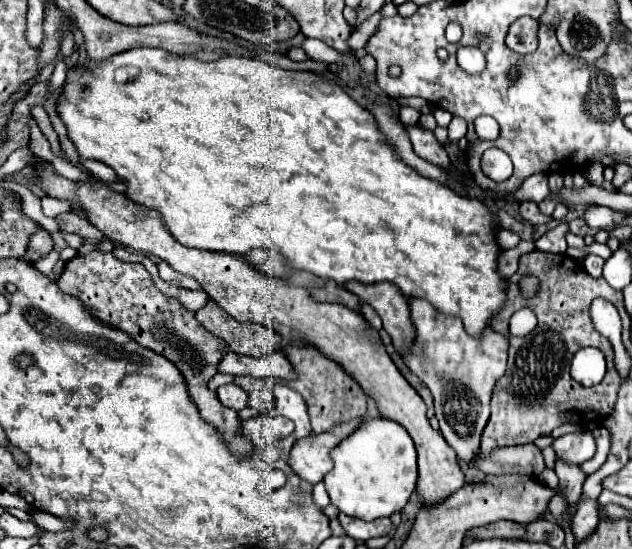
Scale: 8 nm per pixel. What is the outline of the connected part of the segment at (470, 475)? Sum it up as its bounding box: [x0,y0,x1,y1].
[465,456,487,484]

